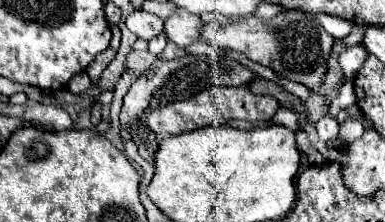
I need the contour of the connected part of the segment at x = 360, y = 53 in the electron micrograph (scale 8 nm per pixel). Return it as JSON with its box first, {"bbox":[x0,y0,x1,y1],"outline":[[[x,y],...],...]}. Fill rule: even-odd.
{"bbox":[338,45,366,81],"outline":[[[354,45],[354,47],[346,47],[346,51],[342,51],[338,55],[338,65],[344,71],[344,75],[354,81],[354,73],[360,69],[360,65],[366,61],[366,49],[362,45]]]}

